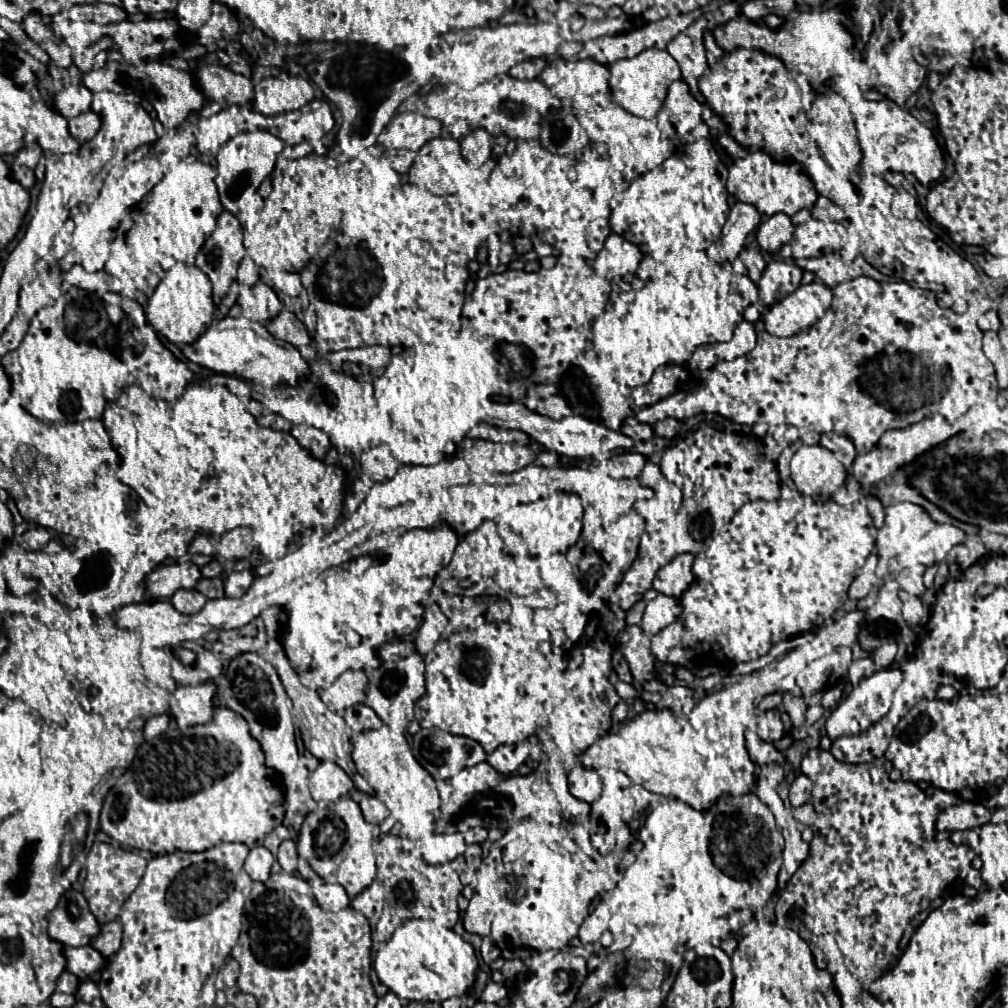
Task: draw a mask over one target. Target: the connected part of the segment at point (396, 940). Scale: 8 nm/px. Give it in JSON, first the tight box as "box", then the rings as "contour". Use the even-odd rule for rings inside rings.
{"box":[373,920,479,1002],"contour":[[[407,920],[395,930],[389,942],[381,944],[373,962],[381,984],[393,994],[415,1002],[447,1000],[455,996],[469,996],[475,988],[475,970],[479,958],[469,942],[465,942],[451,928],[437,926],[431,920]]]}

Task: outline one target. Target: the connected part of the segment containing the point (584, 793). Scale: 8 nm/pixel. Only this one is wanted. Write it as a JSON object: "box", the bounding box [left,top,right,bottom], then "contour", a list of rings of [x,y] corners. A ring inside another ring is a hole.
{"box":[569,764,601,804],"contour":[[[577,764],[569,772],[569,792],[587,804],[595,802],[601,794],[601,778],[599,778],[597,770],[583,768],[583,764]]]}

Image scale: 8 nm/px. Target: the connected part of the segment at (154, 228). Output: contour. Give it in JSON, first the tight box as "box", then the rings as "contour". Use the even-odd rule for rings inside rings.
{"box":[127,156,223,296],"contour":[[[187,156],[187,160],[173,162],[159,184],[151,188],[151,192],[141,200],[139,214],[141,220],[133,224],[127,232],[127,242],[133,248],[133,258],[145,262],[149,268],[139,274],[137,286],[151,296],[155,284],[165,276],[165,272],[177,264],[195,264],[195,256],[203,246],[203,240],[211,236],[215,230],[217,216],[223,212],[219,204],[219,196],[215,192],[213,168],[209,164],[199,162],[195,156]]]}

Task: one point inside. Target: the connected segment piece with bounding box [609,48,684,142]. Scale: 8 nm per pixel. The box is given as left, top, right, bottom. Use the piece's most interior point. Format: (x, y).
(640, 85)

